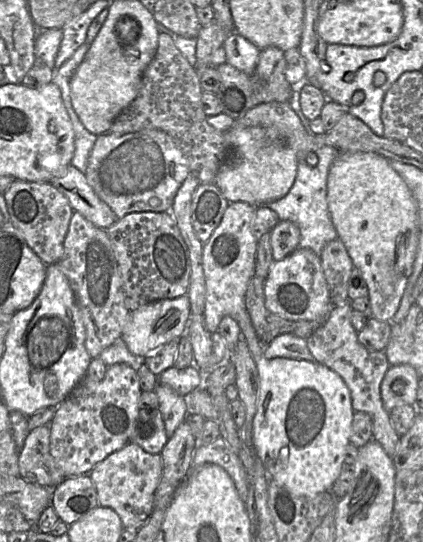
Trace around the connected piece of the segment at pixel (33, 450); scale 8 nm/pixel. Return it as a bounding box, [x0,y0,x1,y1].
[19,425,65,489]

